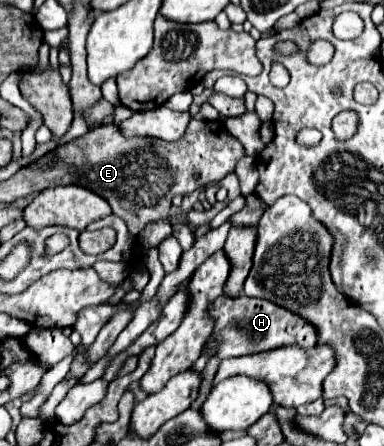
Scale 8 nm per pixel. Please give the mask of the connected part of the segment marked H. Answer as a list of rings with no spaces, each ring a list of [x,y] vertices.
[[[218,298],[210,306],[210,314],[216,320],[214,336],[218,336],[220,346],[216,356],[232,358],[244,354],[256,354],[262,350],[274,350],[282,344],[314,346],[318,342],[316,328],[302,316],[262,298]]]

